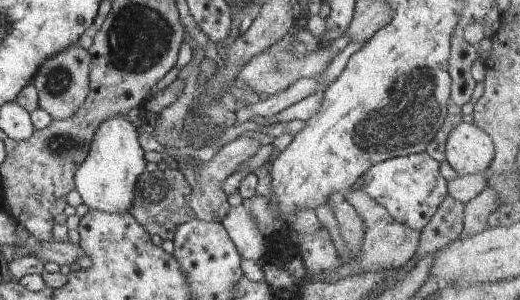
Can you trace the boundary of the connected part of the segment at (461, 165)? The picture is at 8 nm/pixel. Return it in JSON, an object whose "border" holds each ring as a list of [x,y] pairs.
{"border":[[[462,122],[448,135],[446,160],[458,175],[484,173],[494,154],[492,138],[474,124]]]}

